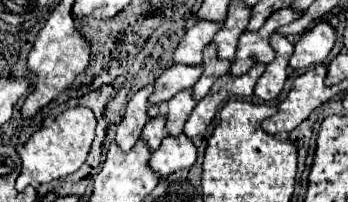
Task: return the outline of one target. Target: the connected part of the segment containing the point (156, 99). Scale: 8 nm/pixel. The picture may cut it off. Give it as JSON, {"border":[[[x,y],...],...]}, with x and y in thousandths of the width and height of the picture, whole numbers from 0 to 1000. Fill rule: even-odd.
{"border":[[[494,322],[489,342],[477,342],[454,391],[448,391],[448,431],[443,460],[431,470],[425,510],[431,520],[460,520],[477,510],[483,490],[494,490],[506,460],[546,441],[580,371],[580,332],[529,332],[529,322]]]}

